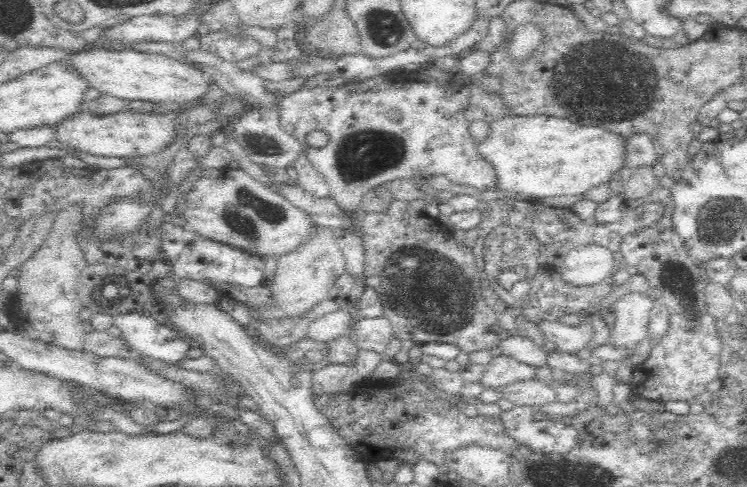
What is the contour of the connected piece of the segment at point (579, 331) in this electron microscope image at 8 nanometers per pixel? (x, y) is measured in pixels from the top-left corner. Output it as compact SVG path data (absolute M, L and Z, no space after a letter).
M544 319L535 322L538 331L548 338L550 346L563 352L574 354L574 348L584 346L590 342L590 328L586 330L584 326L574 328L574 324L563 323L562 319L550 320Z

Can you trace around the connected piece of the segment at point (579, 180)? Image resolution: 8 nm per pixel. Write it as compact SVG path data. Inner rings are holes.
M518 116L512 122L498 122L492 124L492 138L482 142L482 155L492 159L496 165L502 188L512 188L514 192L526 192L530 198L534 196L552 196L565 200L575 200L578 194L600 186L600 184L618 182L618 174L626 168L628 162L628 142L624 136L616 132L608 132L600 126L582 126L564 118L550 118L550 116Z

